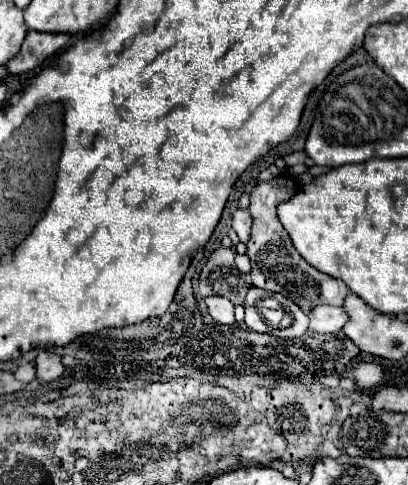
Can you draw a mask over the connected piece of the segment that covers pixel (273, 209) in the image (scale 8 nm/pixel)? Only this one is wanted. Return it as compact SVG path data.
M277 176L275 180L261 182L251 192L251 216L253 216L253 230L251 240L247 242L247 256L251 258L251 282L255 286L281 292L283 296L291 298L295 304L299 304L303 310L311 310L319 304L331 304L331 306L343 306L343 300L347 296L347 286L319 270L315 270L311 264L307 264L301 254L293 248L293 242L283 228L283 224L277 218L277 206L289 198L293 198L299 190L299 182L293 176Z

